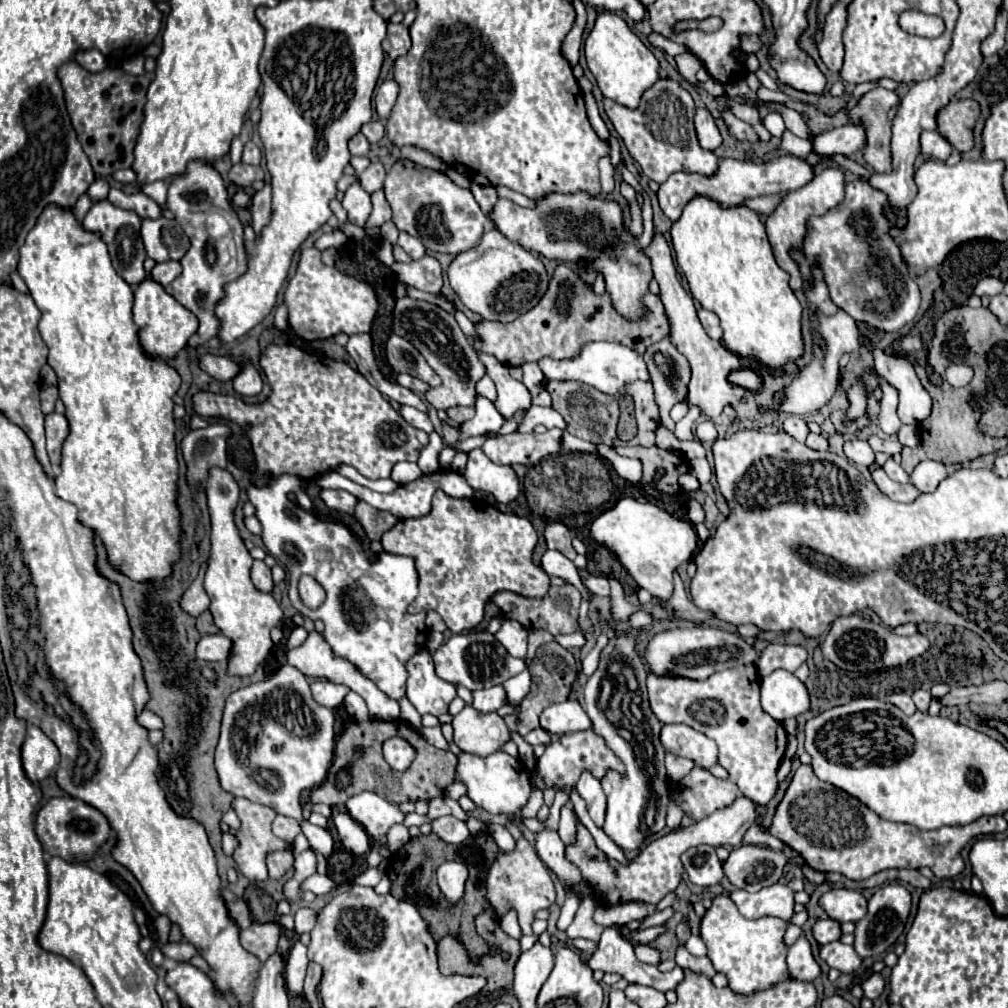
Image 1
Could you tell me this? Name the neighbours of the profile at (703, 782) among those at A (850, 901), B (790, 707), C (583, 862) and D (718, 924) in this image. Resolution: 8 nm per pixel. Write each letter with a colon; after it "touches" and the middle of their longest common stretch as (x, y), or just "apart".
A: apart
B: apart
C: touches (717, 809)
D: apart

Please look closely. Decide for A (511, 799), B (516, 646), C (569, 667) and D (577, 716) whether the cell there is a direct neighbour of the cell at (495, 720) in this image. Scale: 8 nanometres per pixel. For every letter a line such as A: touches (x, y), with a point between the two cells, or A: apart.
A: touches (479, 755)
B: apart
C: touches (506, 725)
D: apart

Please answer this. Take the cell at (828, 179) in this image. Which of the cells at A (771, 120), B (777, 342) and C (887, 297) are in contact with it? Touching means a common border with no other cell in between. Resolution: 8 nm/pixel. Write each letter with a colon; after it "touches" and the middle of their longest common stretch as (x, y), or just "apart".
A: apart
B: touches (776, 260)
C: touches (823, 215)

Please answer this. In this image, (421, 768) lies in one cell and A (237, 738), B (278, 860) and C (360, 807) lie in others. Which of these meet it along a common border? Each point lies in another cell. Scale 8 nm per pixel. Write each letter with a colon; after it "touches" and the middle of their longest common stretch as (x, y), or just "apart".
A: touches (328, 768)
B: apart
C: touches (374, 793)

